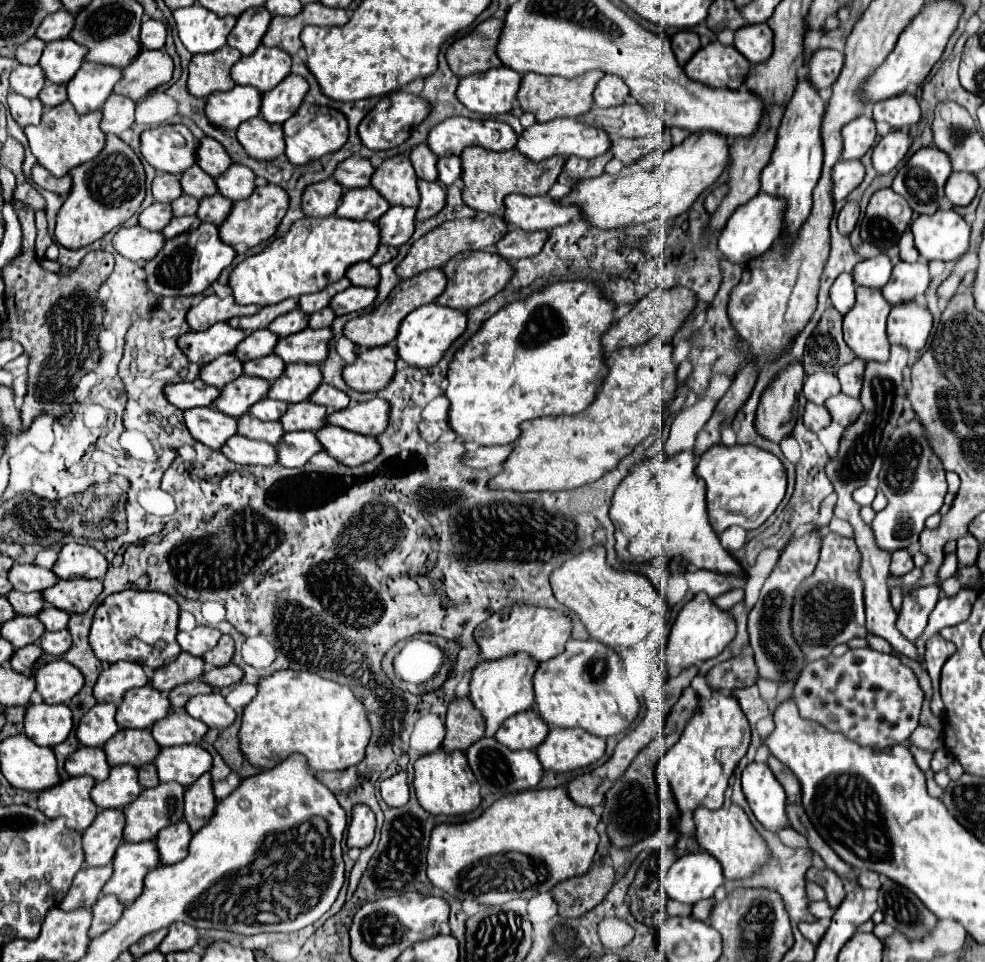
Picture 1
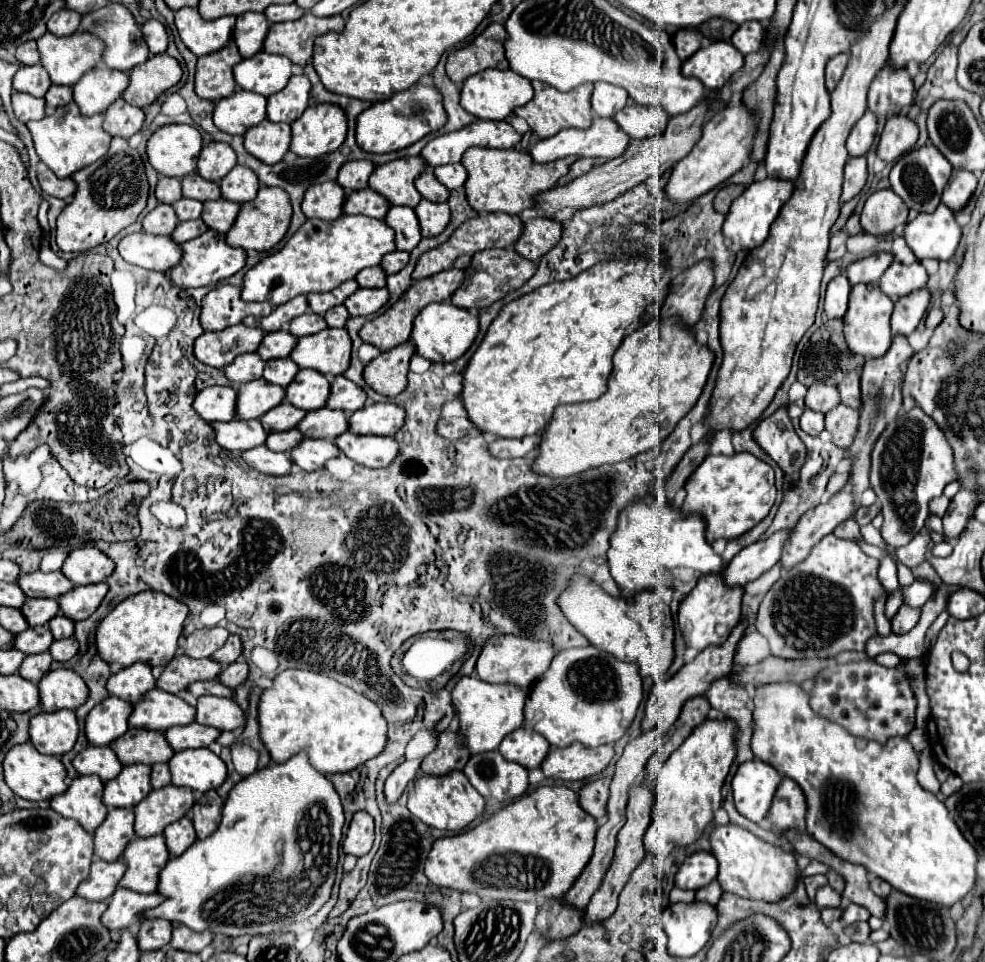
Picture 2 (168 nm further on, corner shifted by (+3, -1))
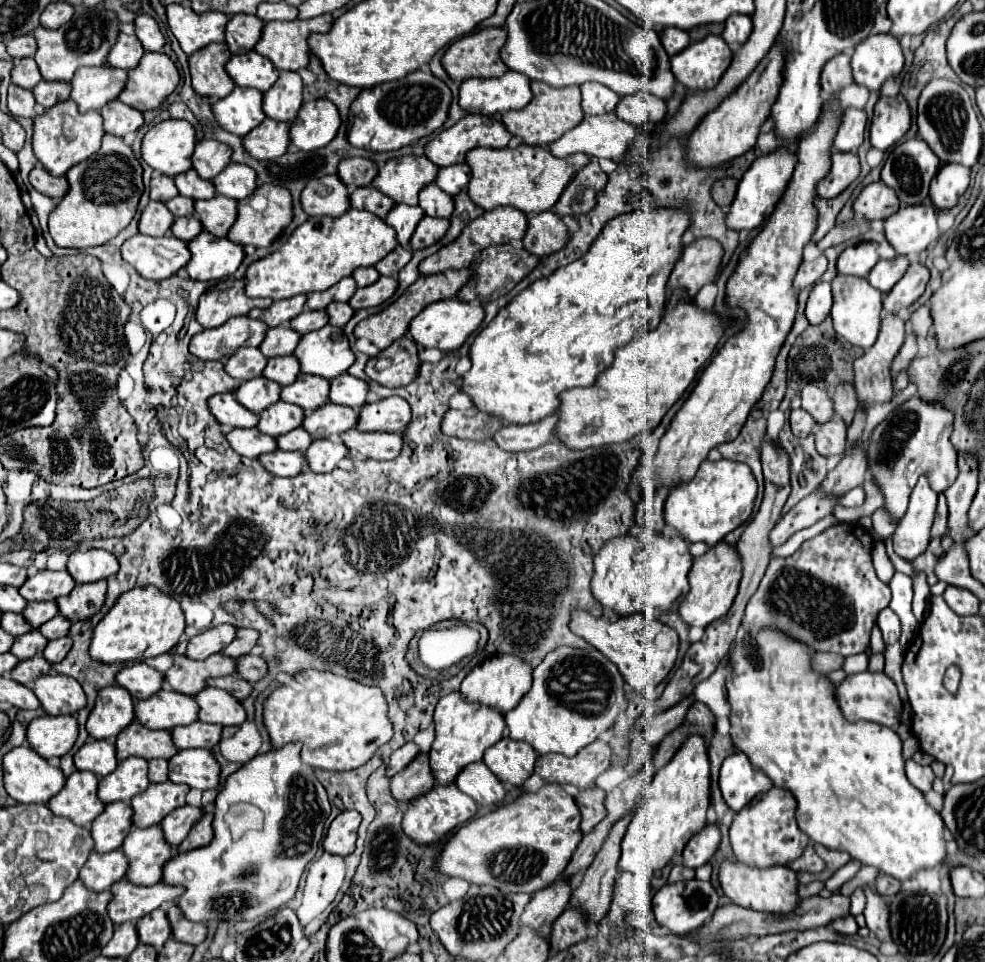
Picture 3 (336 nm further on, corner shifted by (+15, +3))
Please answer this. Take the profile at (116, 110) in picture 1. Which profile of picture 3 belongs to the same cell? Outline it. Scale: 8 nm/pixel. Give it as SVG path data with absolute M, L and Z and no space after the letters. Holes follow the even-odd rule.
M113 100L101 108L103 130L113 136L125 136L127 132L135 132L143 124L143 114L119 100Z

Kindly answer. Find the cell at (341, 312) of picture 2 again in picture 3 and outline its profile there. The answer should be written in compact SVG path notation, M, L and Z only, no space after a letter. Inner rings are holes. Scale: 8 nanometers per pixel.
M331 302L327 306L327 314L329 314L329 324L333 326L345 326L351 316L353 316L353 310L349 304L341 304L341 302Z

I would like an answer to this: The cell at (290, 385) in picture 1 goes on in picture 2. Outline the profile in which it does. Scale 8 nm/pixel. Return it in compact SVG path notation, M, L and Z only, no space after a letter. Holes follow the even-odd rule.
M301 370L285 388L287 400L307 412L323 408L329 398L329 390L331 384L327 384L327 378L323 374L317 374L317 370Z

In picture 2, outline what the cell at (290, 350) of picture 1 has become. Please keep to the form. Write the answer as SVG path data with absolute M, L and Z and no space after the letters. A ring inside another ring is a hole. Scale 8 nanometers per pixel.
M327 328L319 334L297 338L291 360L299 368L339 376L351 364L351 338L345 328Z

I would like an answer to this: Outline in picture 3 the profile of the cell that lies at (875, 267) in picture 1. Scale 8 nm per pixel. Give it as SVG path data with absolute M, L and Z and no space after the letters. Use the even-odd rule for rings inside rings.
M861 242L857 246L849 246L837 260L837 272L847 276L861 276L865 278L871 268L879 262L877 244L875 242Z

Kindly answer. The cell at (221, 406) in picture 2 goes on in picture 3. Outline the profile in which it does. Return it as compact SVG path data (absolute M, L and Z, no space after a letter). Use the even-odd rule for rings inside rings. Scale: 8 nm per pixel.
M225 392L225 394L213 394L211 398L207 398L207 406L209 406L209 412L217 418L219 424L225 424L225 426L245 426L245 428L251 428L251 426L257 426L257 414L245 410L231 392Z

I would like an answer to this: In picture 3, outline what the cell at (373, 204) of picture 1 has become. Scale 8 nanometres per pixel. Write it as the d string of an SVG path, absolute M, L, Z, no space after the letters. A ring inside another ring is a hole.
M373 186L357 188L355 192L351 192L349 200L351 200L351 208L367 210L367 212L379 216L379 218L385 218L387 212L395 206L395 202L389 196L385 196L383 192L379 192Z

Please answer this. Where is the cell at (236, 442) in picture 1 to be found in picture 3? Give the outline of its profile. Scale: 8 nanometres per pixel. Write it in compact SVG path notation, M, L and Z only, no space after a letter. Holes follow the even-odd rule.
M281 450L261 454L257 456L257 460L273 476L295 476L303 470L303 464L305 464L305 458L301 452L281 452Z

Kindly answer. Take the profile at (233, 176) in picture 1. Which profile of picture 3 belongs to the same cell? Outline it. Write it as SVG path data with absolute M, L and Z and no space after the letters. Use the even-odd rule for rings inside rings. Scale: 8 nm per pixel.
M231 162L211 182L213 182L217 194L233 198L233 200L241 200L241 198L253 194L253 190L257 188L255 186L255 170L251 170L245 164L235 164L235 162Z

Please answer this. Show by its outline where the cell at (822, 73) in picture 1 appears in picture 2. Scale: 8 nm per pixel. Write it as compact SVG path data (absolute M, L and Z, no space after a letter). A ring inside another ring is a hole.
M837 54L835 58L829 60L827 70L825 70L825 80L827 80L827 90L829 92L833 92L833 88L837 86L837 82L843 76L847 64L849 64L849 54Z

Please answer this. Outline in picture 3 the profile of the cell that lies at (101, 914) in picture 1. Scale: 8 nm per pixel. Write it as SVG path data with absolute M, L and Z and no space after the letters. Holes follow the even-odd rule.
M119 880L111 886L111 902L107 906L107 914L113 924L137 922L141 916L153 912L165 902L177 900L183 894L183 886L169 886L165 882L157 882L153 886L135 886L127 880Z

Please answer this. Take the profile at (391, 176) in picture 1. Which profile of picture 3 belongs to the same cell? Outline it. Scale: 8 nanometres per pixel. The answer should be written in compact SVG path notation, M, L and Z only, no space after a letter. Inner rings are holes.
M399 156L399 158L387 160L385 166L379 168L371 186L381 190L383 194L387 194L389 198L393 198L397 204L403 202L403 204L415 206L421 186L427 186L429 182L433 182L435 174L437 174L437 166L433 166L425 156Z

